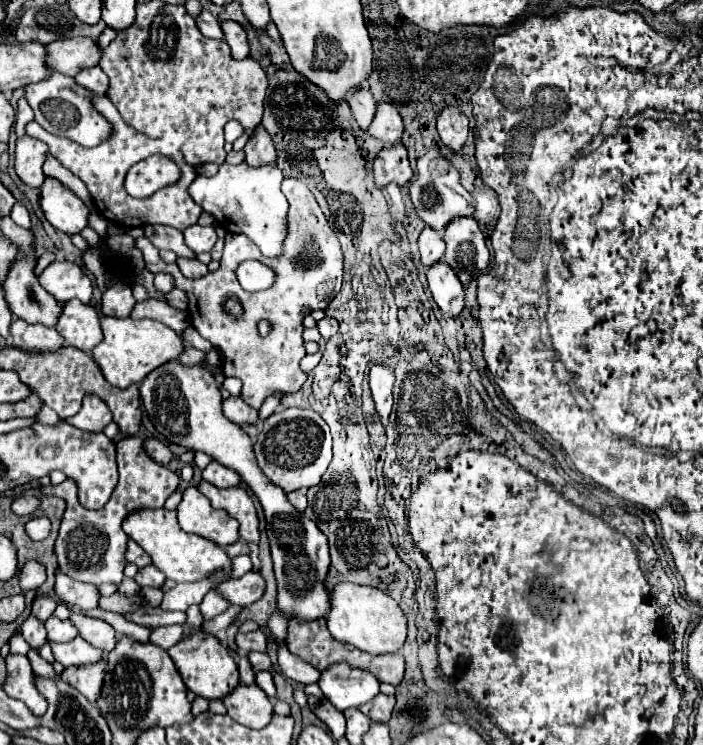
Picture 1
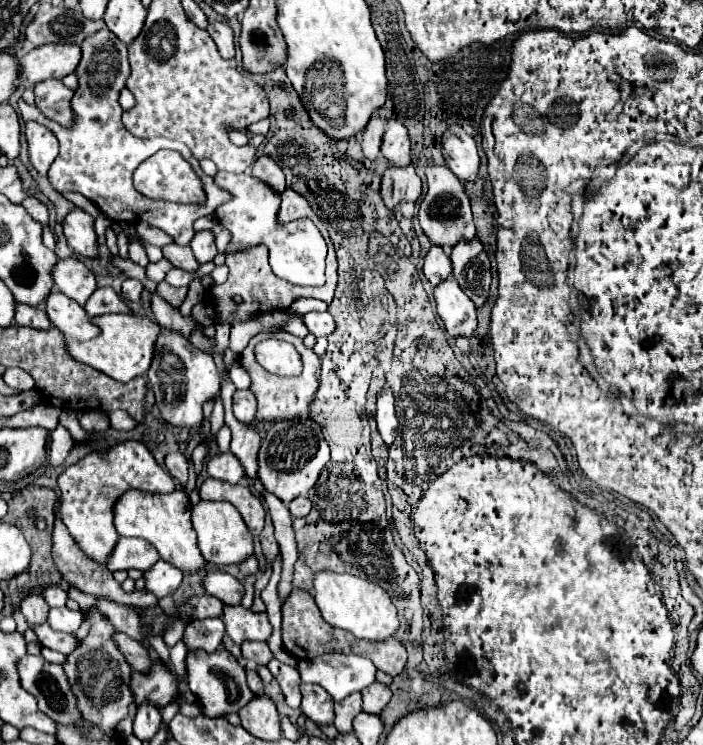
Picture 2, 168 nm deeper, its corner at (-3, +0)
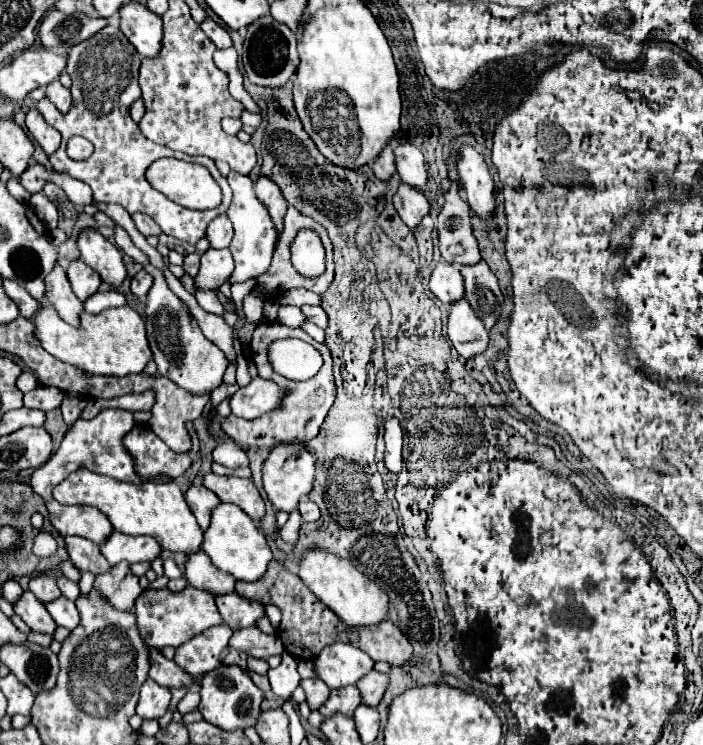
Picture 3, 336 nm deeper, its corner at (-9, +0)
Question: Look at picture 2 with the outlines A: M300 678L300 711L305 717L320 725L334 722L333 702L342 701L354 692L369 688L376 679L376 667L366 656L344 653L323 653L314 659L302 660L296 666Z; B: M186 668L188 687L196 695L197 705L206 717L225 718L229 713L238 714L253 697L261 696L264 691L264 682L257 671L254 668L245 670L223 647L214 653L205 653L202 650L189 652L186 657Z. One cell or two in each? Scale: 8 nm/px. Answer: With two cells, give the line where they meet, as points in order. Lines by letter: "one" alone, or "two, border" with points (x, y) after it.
A: two, border (301, 682), (319, 684), (333, 701)
B: two, border (245, 670), (246, 684), (255, 695)

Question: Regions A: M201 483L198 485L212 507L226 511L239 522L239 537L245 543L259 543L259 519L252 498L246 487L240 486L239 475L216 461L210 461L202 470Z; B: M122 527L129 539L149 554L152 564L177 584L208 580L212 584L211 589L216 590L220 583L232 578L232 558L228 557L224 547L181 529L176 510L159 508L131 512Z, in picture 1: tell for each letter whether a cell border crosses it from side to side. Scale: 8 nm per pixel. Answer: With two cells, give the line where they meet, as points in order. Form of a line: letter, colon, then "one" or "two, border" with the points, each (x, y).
A: two, border (203, 480), (219, 487), (239, 486)
B: one

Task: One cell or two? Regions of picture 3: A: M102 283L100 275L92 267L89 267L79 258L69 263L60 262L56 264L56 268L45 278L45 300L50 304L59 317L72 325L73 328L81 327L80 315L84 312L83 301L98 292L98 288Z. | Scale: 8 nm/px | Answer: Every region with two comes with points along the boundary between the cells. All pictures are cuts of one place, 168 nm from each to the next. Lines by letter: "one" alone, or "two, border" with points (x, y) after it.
A: two, border (65, 265), (66, 278), (71, 290), (82, 301)

